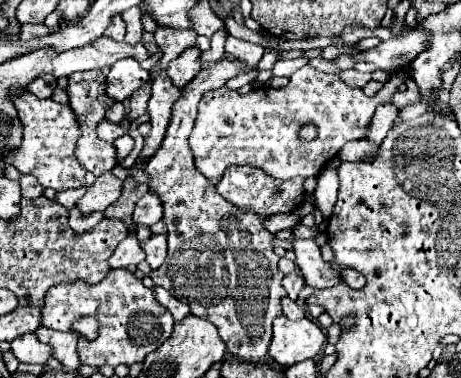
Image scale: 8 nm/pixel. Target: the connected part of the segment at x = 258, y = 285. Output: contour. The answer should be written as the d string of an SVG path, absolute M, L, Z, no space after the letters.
M222 58L210 68L202 68L198 76L194 76L180 92L182 96L174 102L174 110L170 116L170 124L166 130L166 136L158 148L158 152L150 158L150 162L144 166L144 172L150 176L148 190L156 194L164 206L164 224L168 226L168 256L162 268L150 272L150 278L158 286L166 286L172 296L178 296L184 304L190 306L190 310L210 320L218 332L220 338L226 342L226 350L233 356L246 360L246 362L258 362L258 356L266 356L272 340L272 322L276 316L282 314L280 298L284 298L282 278L284 274L278 270L278 256L272 250L270 238L272 234L262 226L262 216L254 212L242 212L240 208L232 208L230 202L222 200L218 192L214 192L214 186L194 168L192 152L186 144L196 112L198 102L204 92L222 88L230 78L236 74L250 72L252 66L244 60L228 60Z

